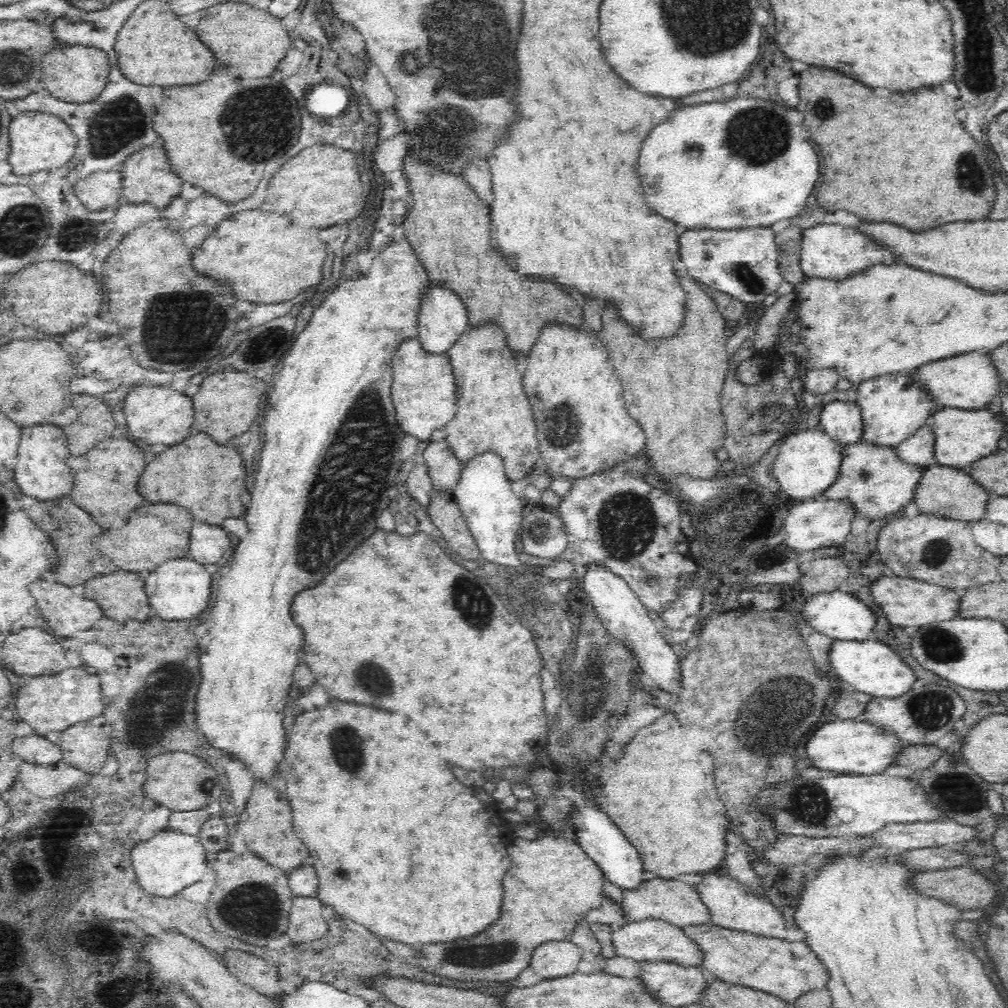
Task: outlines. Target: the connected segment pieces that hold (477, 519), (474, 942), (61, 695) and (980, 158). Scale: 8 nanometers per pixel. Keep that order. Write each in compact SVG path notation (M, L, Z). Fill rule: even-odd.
M485 452L465 464L458 486L452 495L460 507L471 536L481 552L481 558L497 565L523 567L516 552L516 534L526 511L527 503L516 497L506 476L502 458L494 452Z
M517 837L512 846L508 846L508 854L512 858L512 868L504 876L504 904L502 914L495 924L486 928L486 932L468 938L456 940L446 944L430 944L422 946L417 966L431 972L441 974L454 980L462 981L507 981L516 978L522 968L528 968L536 952L536 948L552 940L568 939L574 929L584 922L588 912L598 910L604 898L606 878L602 869L592 860L577 839L538 838L538 840L524 840Z
M68 668L54 676L36 676L24 679L18 687L18 716L31 725L36 735L45 737L49 732L62 732L76 723L86 722L104 712L100 673L80 668Z
M812 66L800 74L802 102L796 110L804 114L804 128L808 128L810 140L818 144L818 152L824 160L824 176L816 194L824 210L846 210L866 222L892 222L914 232L936 228L946 222L980 220L990 214L996 204L992 168L988 166L981 145L973 138L970 140L970 134L966 134L956 118L955 98L944 94L940 86L918 88L916 92L894 92L880 104L878 94L868 86L830 68ZM818 106L826 116L818 116Z

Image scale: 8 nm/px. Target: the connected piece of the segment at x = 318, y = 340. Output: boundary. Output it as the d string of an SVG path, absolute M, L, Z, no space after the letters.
M407 237L401 242L390 242L384 249L374 257L372 268L366 276L358 280L346 280L340 282L336 292L332 292L312 314L312 320L304 328L304 332L296 338L292 350L288 356L282 360L284 368L279 370L278 378L274 382L274 388L270 390L268 398L268 410L266 410L266 420L264 420L264 448L262 448L262 460L260 460L260 470L254 480L254 490L252 490L252 502L246 512L246 522L248 522L248 532L246 538L242 539L235 549L234 564L230 568L222 568L222 578L217 582L217 592L214 593L213 606L210 614L206 617L208 630L206 636L199 639L200 653L200 672L202 674L202 684L198 690L198 702L196 702L196 714L198 715L199 729L205 733L208 742L220 750L224 750L238 756L240 760L247 762L252 771L255 780L266 780L274 774L276 766L284 758L284 746L286 746L286 736L284 736L284 718L287 702L290 699L292 677L294 670L302 661L301 653L304 644L304 634L302 628L298 628L290 616L290 606L292 600L298 592L306 588L318 586L322 578L332 572L342 560L346 560L362 540L374 534L376 530L376 520L378 516L387 509L394 508L393 491L396 486L396 476L400 472L401 461L400 442L405 437L405 433L399 428L395 417L395 407L391 400L391 386L393 383L392 358L405 340L413 339L419 336L418 319L421 304L425 293L432 287L431 281L424 265L416 256L413 246Z

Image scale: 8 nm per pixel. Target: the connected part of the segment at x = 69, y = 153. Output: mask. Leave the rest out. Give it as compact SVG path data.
M24 111L12 119L9 126L11 151L7 161L18 176L58 168L70 162L78 146L77 136L62 119L47 112Z

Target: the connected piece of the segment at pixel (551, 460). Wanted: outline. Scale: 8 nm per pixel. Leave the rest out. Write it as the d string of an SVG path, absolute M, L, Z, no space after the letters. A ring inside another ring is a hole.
M550 323L548 328L541 330L536 346L525 358L528 366L522 380L537 425L541 464L548 473L568 478L600 474L627 464L628 460L632 462L642 454L645 434L625 408L623 381L615 373L608 353L600 336L580 328Z

